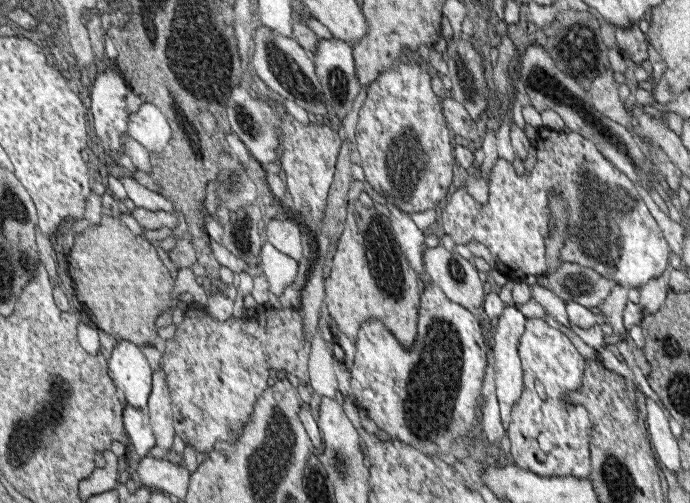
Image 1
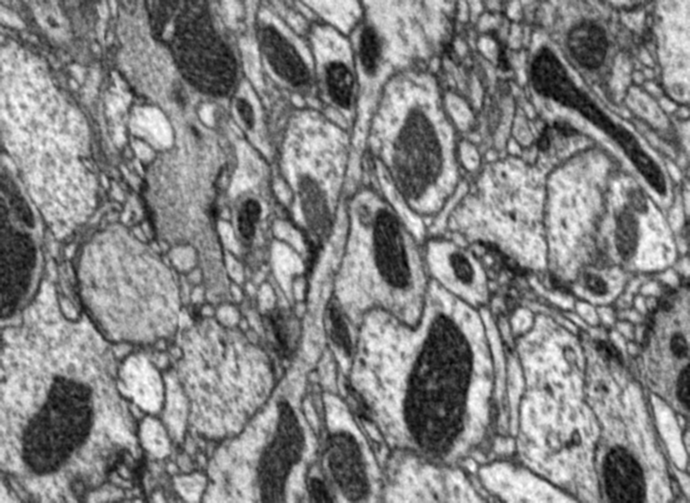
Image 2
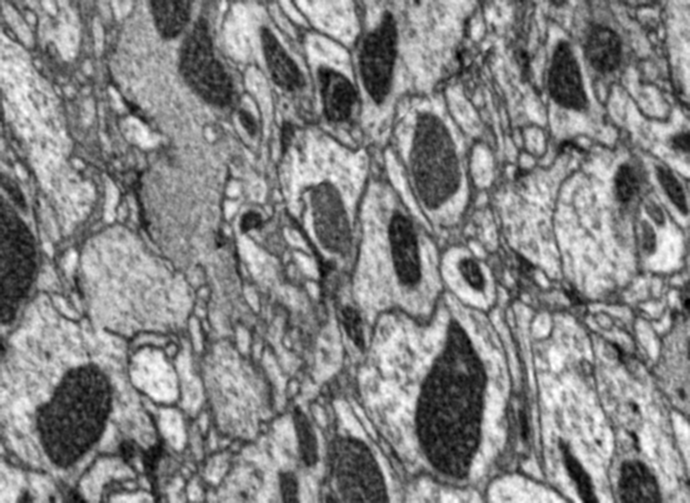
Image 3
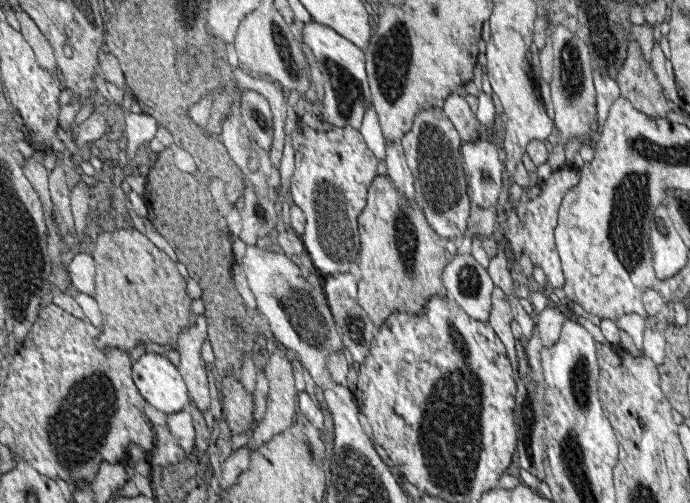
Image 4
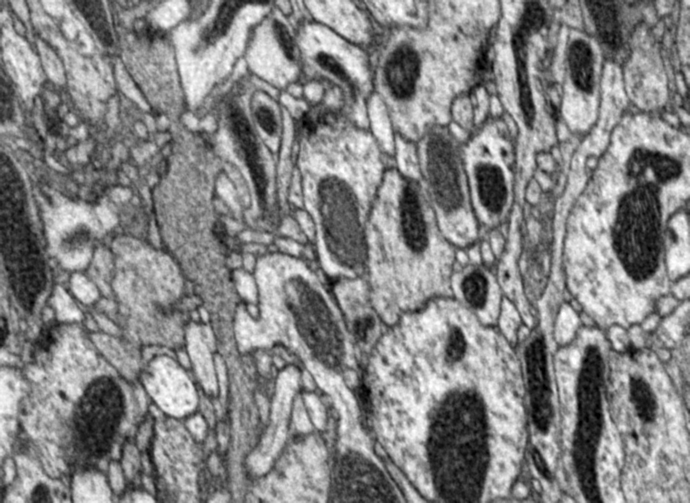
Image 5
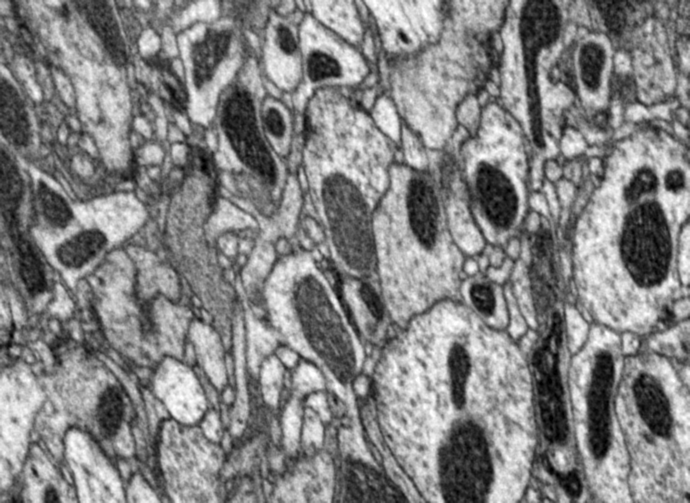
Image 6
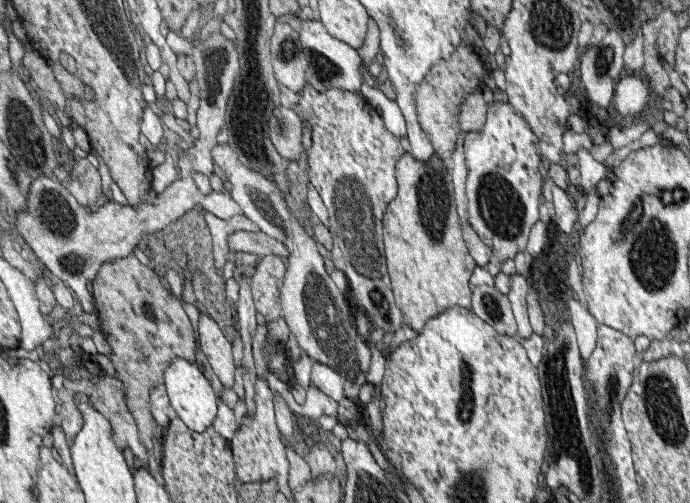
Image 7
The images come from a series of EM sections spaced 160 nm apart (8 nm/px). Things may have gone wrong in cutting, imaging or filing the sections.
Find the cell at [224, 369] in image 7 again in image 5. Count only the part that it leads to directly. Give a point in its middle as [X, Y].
[201, 342]

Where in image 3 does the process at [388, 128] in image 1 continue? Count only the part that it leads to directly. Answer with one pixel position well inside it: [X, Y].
[436, 151]

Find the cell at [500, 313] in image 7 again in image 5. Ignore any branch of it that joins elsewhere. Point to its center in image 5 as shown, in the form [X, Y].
[473, 286]

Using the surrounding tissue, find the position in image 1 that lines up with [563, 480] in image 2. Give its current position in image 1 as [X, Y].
[565, 488]

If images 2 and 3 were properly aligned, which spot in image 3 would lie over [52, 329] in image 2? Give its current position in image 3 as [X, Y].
[45, 325]

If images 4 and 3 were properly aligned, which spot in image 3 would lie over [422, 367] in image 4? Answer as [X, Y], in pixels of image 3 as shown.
[427, 363]

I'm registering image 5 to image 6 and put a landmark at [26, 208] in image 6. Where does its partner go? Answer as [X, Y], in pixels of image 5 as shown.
[26, 208]

